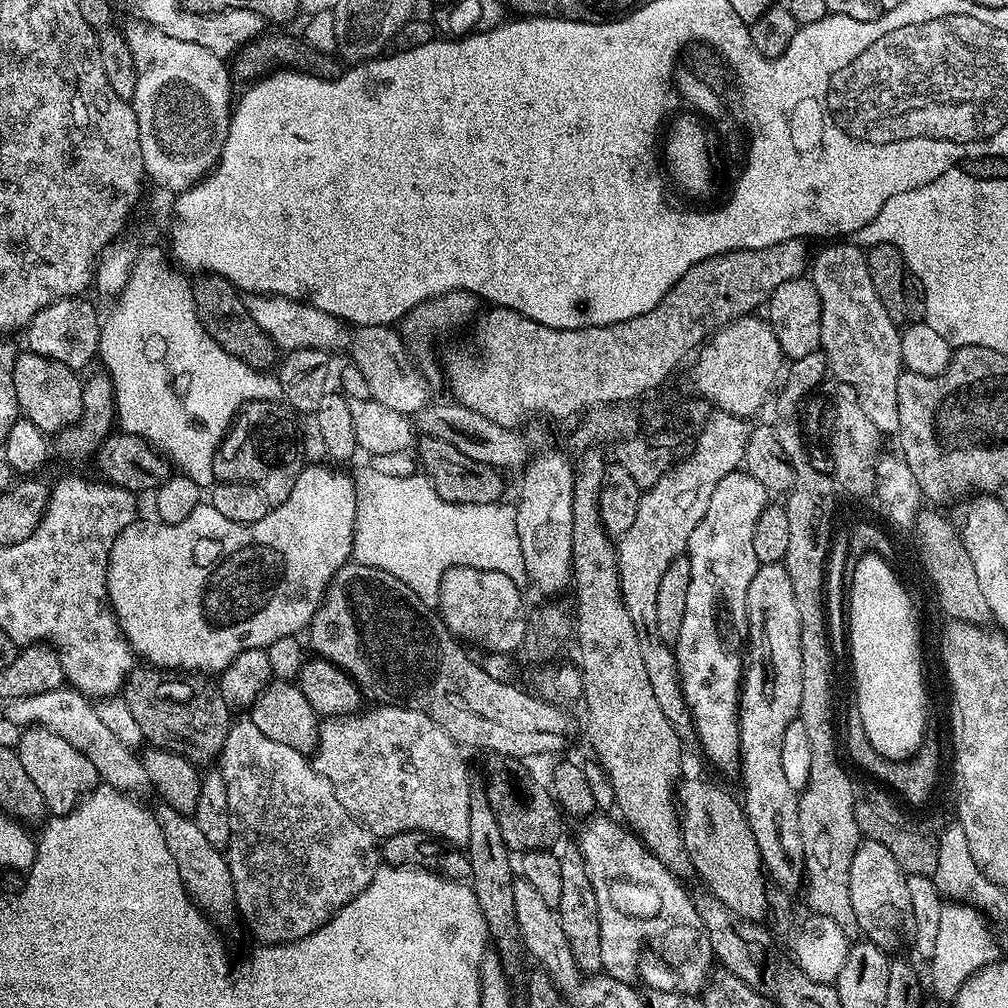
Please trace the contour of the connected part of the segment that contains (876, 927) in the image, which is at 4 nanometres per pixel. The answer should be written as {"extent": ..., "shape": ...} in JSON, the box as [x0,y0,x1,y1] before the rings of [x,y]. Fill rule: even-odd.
{"extent":[850,839,913,950],"shape":[[[861,839],[854,862],[850,862],[850,902],[854,905],[854,918],[858,918],[858,929],[864,932],[867,943],[893,950],[909,939],[913,926],[908,876],[882,842]]]}

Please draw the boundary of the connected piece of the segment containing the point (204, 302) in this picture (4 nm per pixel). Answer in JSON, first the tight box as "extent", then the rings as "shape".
{"extent":[192,274,278,370],"shape":[[[211,274],[201,275],[197,280],[200,281],[192,284],[192,297],[206,334],[210,334],[210,338],[214,338],[218,346],[222,346],[224,350],[234,354],[250,367],[257,370],[271,369],[271,364],[273,363],[273,367],[278,360],[276,343],[264,333],[258,322],[254,322],[254,318],[250,318],[248,305],[238,289],[229,280]]]}

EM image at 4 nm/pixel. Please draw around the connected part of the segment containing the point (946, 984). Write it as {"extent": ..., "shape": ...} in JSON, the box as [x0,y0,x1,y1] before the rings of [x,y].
{"extent":[928,901,1000,1004],"shape":[[[957,901],[944,903],[941,919],[938,922],[937,941],[934,942],[934,954],[928,962],[932,990],[938,999],[944,1001],[944,1004],[951,1003],[961,986],[977,970],[999,959],[1000,954],[990,927],[992,926],[987,916],[969,904]]]}

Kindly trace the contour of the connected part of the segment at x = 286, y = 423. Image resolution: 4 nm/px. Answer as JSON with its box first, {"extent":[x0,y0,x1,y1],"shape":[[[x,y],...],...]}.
{"extent":[213,400,306,505],"shape":[[[250,400],[242,405],[214,454],[213,477],[220,482],[246,482],[258,486],[258,490],[266,494],[269,505],[286,502],[286,498],[290,498],[290,490],[294,490],[294,482],[298,482],[298,474],[306,466],[302,428],[299,423],[296,425],[296,419],[297,413],[280,400]]]}

